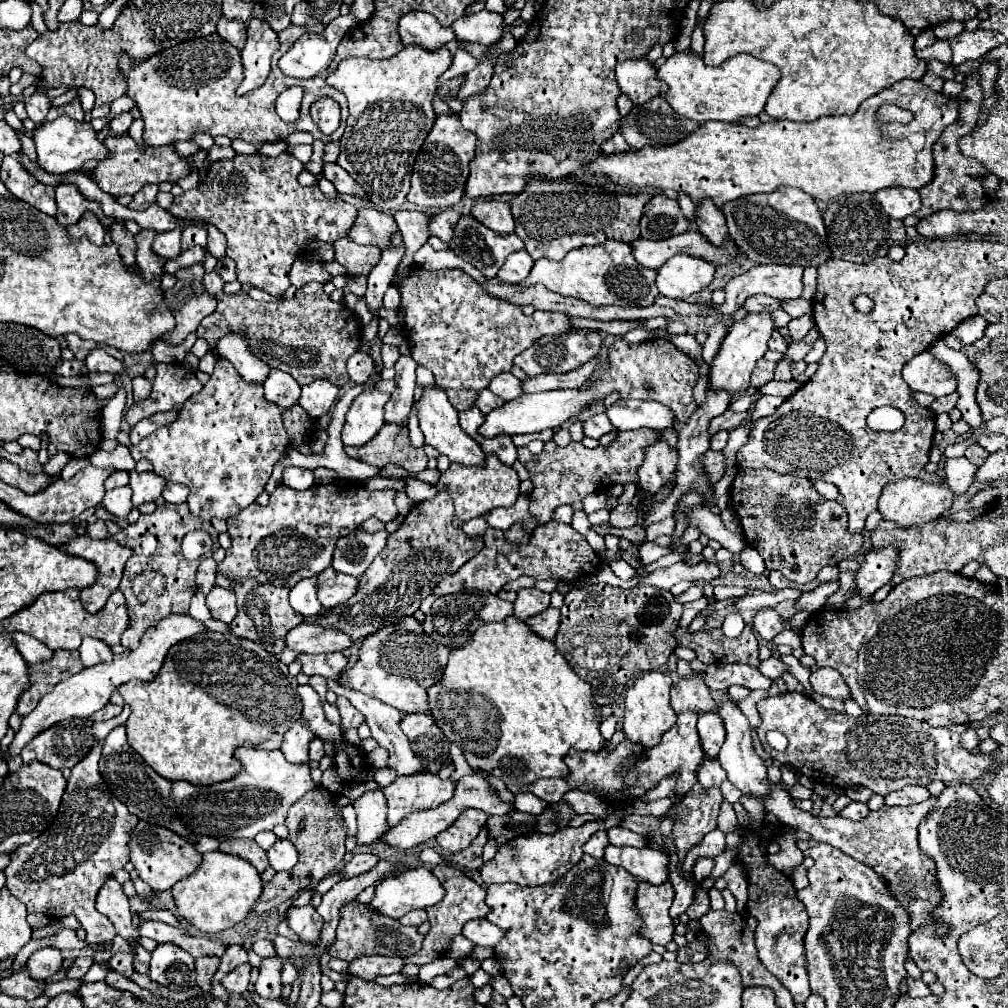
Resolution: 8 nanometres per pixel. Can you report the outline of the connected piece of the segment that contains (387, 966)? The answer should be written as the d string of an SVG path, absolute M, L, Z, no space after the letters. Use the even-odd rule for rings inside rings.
M365 955L365 957L353 959L343 973L353 975L353 977L359 977L363 981L375 981L379 975L399 973L401 969L403 969L403 959L401 957Z

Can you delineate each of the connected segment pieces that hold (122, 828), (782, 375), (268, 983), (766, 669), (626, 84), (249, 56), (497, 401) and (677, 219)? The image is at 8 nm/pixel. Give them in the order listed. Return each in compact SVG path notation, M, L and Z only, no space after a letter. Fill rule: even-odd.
M97 741L91 753L73 767L55 825L13 851L5 867L7 889L25 903L29 913L43 913L47 917L75 915L85 929L86 941L93 945L113 941L117 935L109 919L95 909L95 897L105 879L129 861L129 839L139 821L105 787L97 765L101 747L103 743Z
M781 359L777 363L777 369L775 369L775 379L781 379L781 381L791 381L791 359Z
M279 957L263 959L259 979L255 983L257 995L265 999L281 999L281 963L283 961Z
M769 657L767 661L761 661L759 671L761 671L765 677L769 677L769 679L775 681L775 679L779 679L783 673L787 673L789 667L787 667L781 659L777 659L777 657Z
M631 59L617 65L617 85L633 105L647 103L661 95L663 83L657 79L655 67L647 59Z
M253 17L247 25L247 43L243 47L245 79L237 89L237 95L245 95L265 83L271 69L271 57L277 49L277 33L267 23Z
M485 389L485 391L481 391L479 393L479 397L477 397L477 401L475 401L475 405L479 407L479 411L483 413L483 415L487 415L489 411L493 411L493 409L497 409L497 407L501 407L505 401L501 399L501 397L497 397L497 395L493 395L489 389Z
M657 193L643 209L641 215L641 237L643 239L667 239L679 233L685 233L691 227L691 221L683 217L677 199L669 199L663 193Z

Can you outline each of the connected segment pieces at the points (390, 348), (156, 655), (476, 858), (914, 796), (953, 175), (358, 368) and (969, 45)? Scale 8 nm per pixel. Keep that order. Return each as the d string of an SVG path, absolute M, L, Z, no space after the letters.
M383 345L381 355L383 355L383 363L385 363L385 367L393 367L395 361L399 359L399 349L397 349L395 345Z
M169 615L169 619L163 619L161 623L149 627L149 631L145 631L145 635L141 637L141 643L137 649L133 651L123 651L123 653L115 653L113 655L113 661L107 665L107 663L101 663L101 665L93 665L93 667L87 667L83 671L79 671L77 675L73 675L71 679L63 681L63 683L57 683L57 687L53 687L53 691L49 695L45 695L37 709L33 709L21 723L21 729L19 733L15 735L15 741L11 743L9 747L9 755L5 757L5 761L9 761L11 757L19 755L21 749L35 737L39 735L41 731L49 729L51 725L63 721L63 719L69 719L69 717L89 717L93 715L95 711L99 711L101 707L105 707L109 703L109 697L113 693L113 687L119 687L123 683L129 683L131 679L139 679L139 681L153 681L165 661L165 655L167 651L183 641L183 639L189 639L197 633L205 631L203 623L193 619L191 615Z
M483 829L479 833L479 837L465 849L465 851L459 851L459 853L453 853L447 861L449 863L455 863L459 867L465 867L465 869L477 869L483 865L483 847L487 843L487 829Z
M909 785L909 787L903 787L899 791L893 791L889 795L885 795L885 805L889 807L895 807L895 805L915 805L915 803L921 803L925 799L929 799L929 791L925 787L919 787L919 785Z
M977 71L965 79L965 89L959 95L959 99L961 99L961 107L959 107L957 123L949 125L941 133L937 143L933 145L935 179L919 191L921 201L923 201L923 207L917 211L919 219L925 219L927 215L941 211L941 209L951 209L951 211L959 211L959 213L961 211L977 211L977 209L981 209L987 203L997 199L997 191L999 191L997 175L985 171L985 167L981 167L981 163L977 163L977 159L967 159L965 155L961 155L959 145L957 145L959 139L965 137L967 133L971 133L979 121L979 113L981 113L981 105L983 105L983 91L979 85L979 73Z
M357 351L353 357L349 357L347 361L347 373L349 373L349 379L356 384L365 383L371 376L374 370L373 359L370 355L363 353L363 351Z
M963 31L961 35L949 39L949 45L953 49L953 63L951 67L959 67L963 61L969 59L981 59L985 53L989 53L993 47L1003 43L1003 35L997 31Z

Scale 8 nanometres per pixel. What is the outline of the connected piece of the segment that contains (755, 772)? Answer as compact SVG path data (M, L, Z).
M727 701L727 703L719 703L717 705L717 713L721 715L723 723L725 723L725 729L727 729L727 739L721 747L721 753L719 753L719 763L723 765L723 769L727 771L727 777L729 781L741 789L743 795L749 795L749 797L755 797L759 801L763 801L769 791L771 791L771 785L767 781L767 767L763 763L763 759L755 753L753 749L753 741L751 741L751 727L749 727L749 721L747 717L739 711L739 707L733 703L733 701Z

